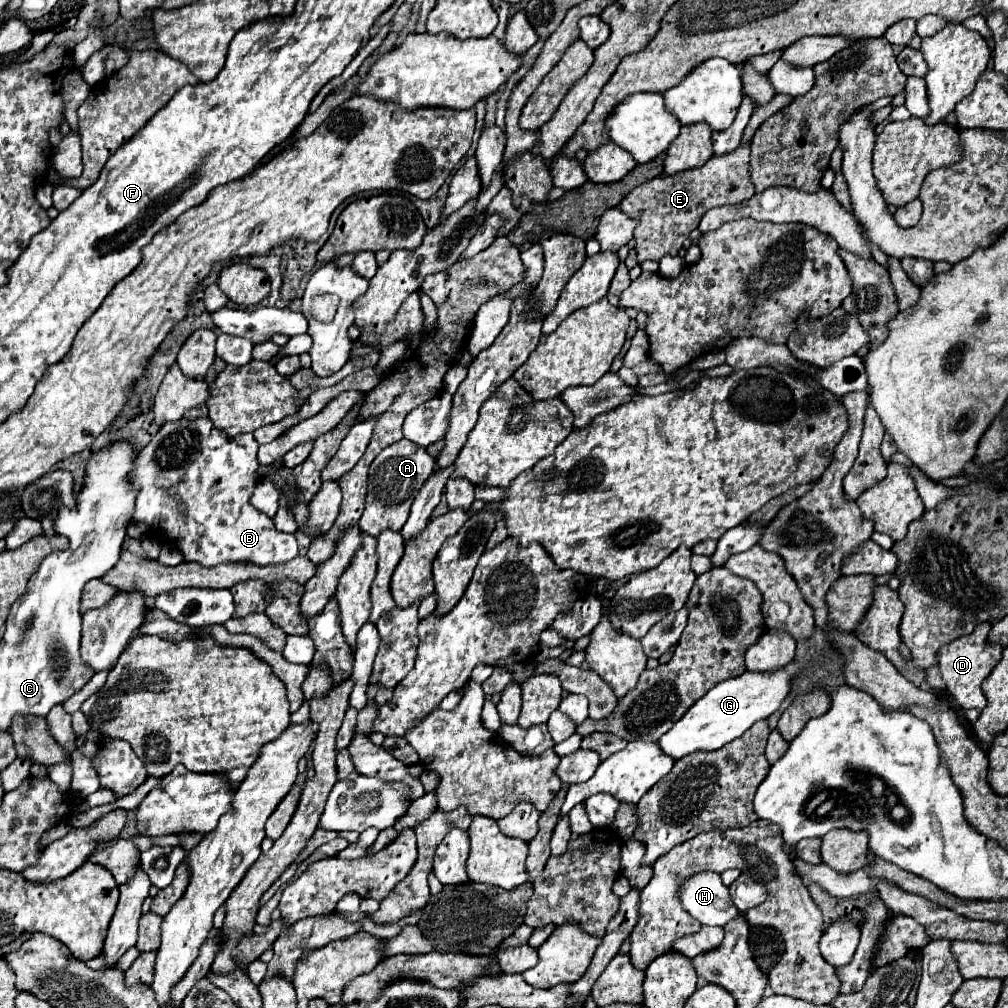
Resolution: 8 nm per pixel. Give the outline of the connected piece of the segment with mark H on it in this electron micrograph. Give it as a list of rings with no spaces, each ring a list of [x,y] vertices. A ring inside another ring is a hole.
[[[700,872],[690,876],[682,886],[680,900],[696,920],[708,926],[724,926],[740,914],[728,888],[716,872]]]

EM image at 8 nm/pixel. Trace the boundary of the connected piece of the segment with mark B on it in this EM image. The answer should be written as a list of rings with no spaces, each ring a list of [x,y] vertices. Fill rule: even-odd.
[[[210,418],[166,422],[150,444],[142,448],[136,458],[136,468],[130,474],[132,484],[140,486],[132,520],[146,522],[152,530],[164,532],[186,562],[198,562],[206,568],[222,562],[254,562],[258,566],[268,566],[296,558],[298,544],[294,534],[278,532],[268,516],[250,506],[250,494],[258,482],[256,452],[258,442],[254,436],[230,438],[220,428],[214,428]]]

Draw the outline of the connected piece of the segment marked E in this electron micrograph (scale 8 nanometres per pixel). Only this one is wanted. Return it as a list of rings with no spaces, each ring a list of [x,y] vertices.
[[[744,142],[734,152],[712,156],[698,170],[684,170],[674,176],[658,176],[640,184],[622,200],[620,208],[640,222],[634,232],[634,240],[638,260],[644,262],[660,260],[666,254],[676,256],[690,232],[698,228],[698,220],[702,220],[710,208],[744,202],[754,194],[754,184],[750,180],[750,144]]]

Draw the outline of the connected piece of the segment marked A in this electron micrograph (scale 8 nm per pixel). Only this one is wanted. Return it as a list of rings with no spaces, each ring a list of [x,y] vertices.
[[[400,440],[390,448],[384,448],[370,466],[368,474],[368,496],[366,508],[360,518],[360,530],[378,536],[382,530],[400,530],[406,524],[406,516],[410,516],[410,500],[418,494],[418,488],[428,480],[434,472],[434,460],[430,454],[410,440]]]

